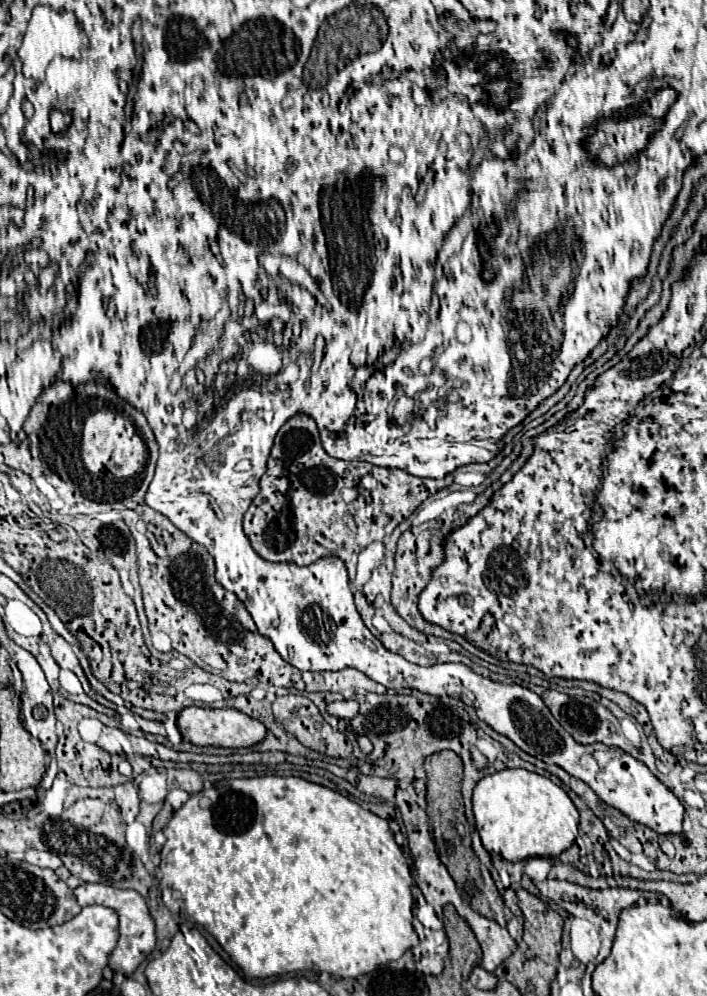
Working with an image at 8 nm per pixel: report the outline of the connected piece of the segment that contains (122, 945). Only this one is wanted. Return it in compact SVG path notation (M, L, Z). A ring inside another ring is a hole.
M82 883L80 887L74 889L74 897L78 899L78 903L84 905L106 905L110 909L116 909L118 917L120 917L120 939L116 949L112 951L112 961L108 961L110 969L122 975L132 975L138 965L152 953L154 945L156 945L156 935L154 935L154 919L148 913L148 907L142 899L140 893L130 891L130 889L114 889L110 885L96 885L96 883Z

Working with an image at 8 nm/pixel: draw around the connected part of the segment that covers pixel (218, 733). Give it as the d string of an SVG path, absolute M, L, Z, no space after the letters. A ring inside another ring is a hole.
M184 707L178 715L178 729L182 737L194 745L206 747L252 747L260 743L266 737L266 727L244 715L242 711L236 709L202 709L202 707Z

